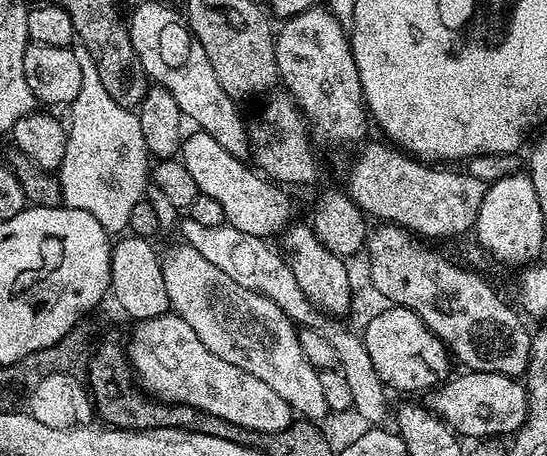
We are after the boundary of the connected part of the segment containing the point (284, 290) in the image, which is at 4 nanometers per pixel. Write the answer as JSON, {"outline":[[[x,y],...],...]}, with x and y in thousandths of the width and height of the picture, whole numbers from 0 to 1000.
{"outline":[[[346,474],[335,476],[329,487],[329,518],[335,533],[346,533],[355,539],[366,559],[380,568],[395,586],[410,594],[415,605],[431,614],[433,623],[444,632],[464,634],[479,649],[490,651],[506,673],[514,675],[519,686],[537,706],[545,719],[561,724],[587,724],[592,746],[600,746],[600,754],[607,754],[607,763],[614,763],[614,785],[618,789],[616,809],[623,811],[629,833],[636,833],[636,851],[644,857],[644,899],[645,906],[654,906],[658,914],[669,923],[669,930],[698,930],[706,917],[706,864],[709,866],[707,849],[698,844],[695,825],[687,825],[687,805],[680,800],[680,789],[673,781],[673,763],[665,754],[660,730],[638,724],[633,715],[623,715],[611,697],[594,697],[581,678],[583,664],[572,662],[556,640],[556,632],[548,632],[548,621],[541,616],[539,601],[534,599],[534,588],[523,577],[521,564],[506,546],[494,542],[495,533],[488,524],[475,518],[453,518],[453,509],[439,509],[439,500],[424,500],[411,491],[395,500],[380,500],[375,491],[362,489],[360,482],[351,482]]]}

